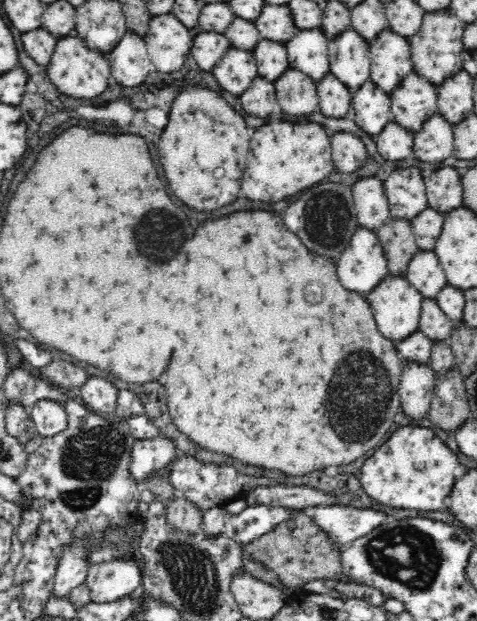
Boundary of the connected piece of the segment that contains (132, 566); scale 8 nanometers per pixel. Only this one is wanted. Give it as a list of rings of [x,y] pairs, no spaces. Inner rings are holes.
[[[116,559],[92,565],[85,583],[90,589],[92,601],[109,603],[137,594],[142,575],[134,559]]]

